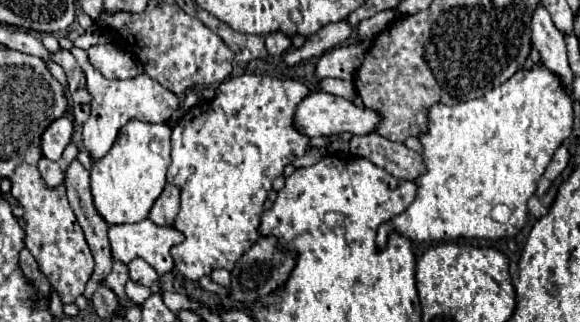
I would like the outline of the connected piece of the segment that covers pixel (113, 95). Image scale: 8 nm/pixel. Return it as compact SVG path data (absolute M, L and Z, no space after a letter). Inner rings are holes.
M60 36L58 38L60 46L64 46L68 52L74 54L74 58L78 60L80 68L86 72L88 78L88 90L92 92L92 114L84 124L84 146L90 152L92 160L100 160L104 158L110 148L114 146L118 132L124 124L128 124L130 120L140 120L140 122L150 122L150 124L160 124L160 122L168 122L168 118L172 116L172 112L178 108L178 98L176 94L172 94L170 90L162 88L158 82L154 82L150 76L142 74L134 80L106 80L90 62L88 62L88 54L82 48L76 48L72 44L70 38Z

